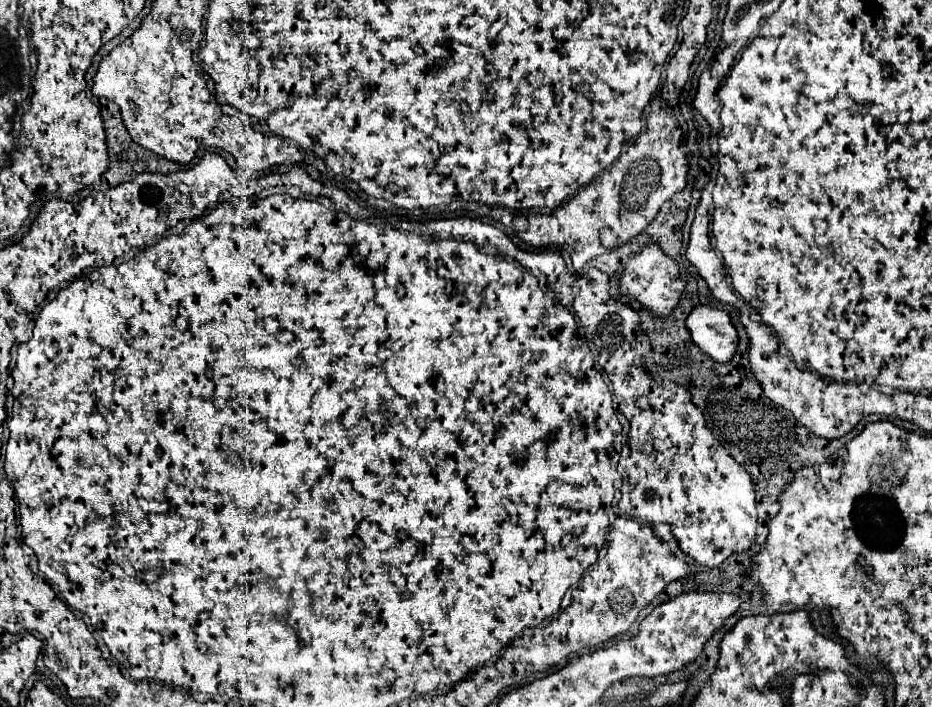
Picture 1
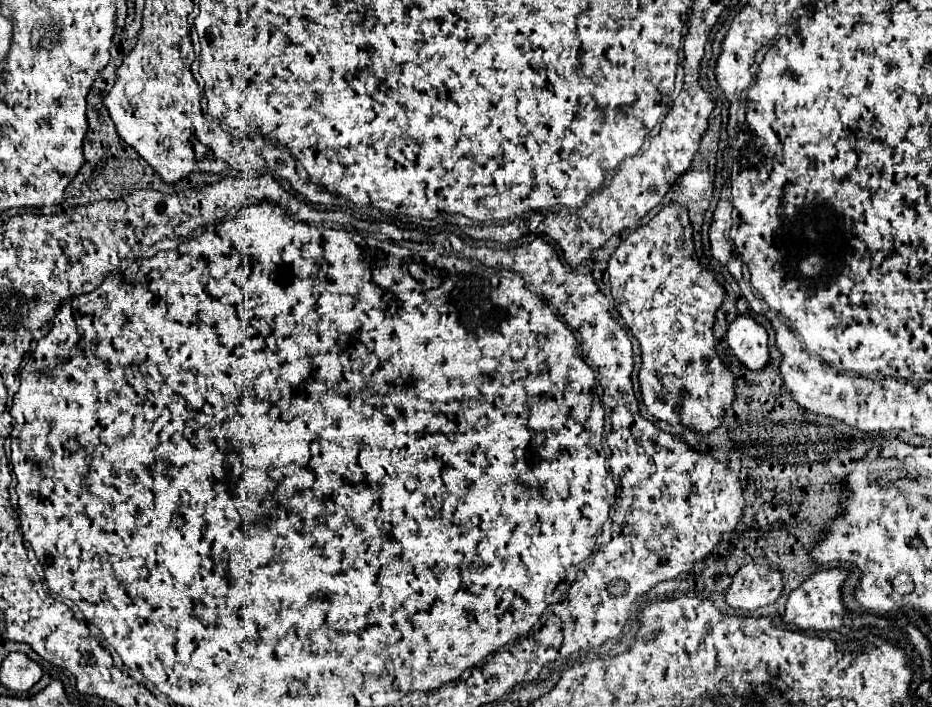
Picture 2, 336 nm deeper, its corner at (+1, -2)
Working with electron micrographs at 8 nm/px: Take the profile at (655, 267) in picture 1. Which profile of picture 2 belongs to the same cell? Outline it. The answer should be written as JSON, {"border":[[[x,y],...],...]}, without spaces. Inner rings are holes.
{"border":[[[669,204],[645,226],[629,234],[609,258],[607,272],[615,308],[625,320],[631,334],[641,344],[643,362],[639,380],[647,414],[655,416],[657,420],[667,420],[673,426],[681,424],[685,428],[691,428],[699,436],[707,436],[721,424],[725,410],[735,400],[735,376],[717,354],[713,336],[715,314],[723,304],[723,290],[717,280],[699,264],[687,208]]]}

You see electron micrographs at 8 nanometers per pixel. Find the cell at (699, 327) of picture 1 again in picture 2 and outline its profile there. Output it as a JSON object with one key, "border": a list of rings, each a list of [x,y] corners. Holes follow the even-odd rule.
{"border":[[[739,316],[729,326],[725,340],[733,354],[749,370],[763,370],[771,360],[767,330],[749,316]]]}

